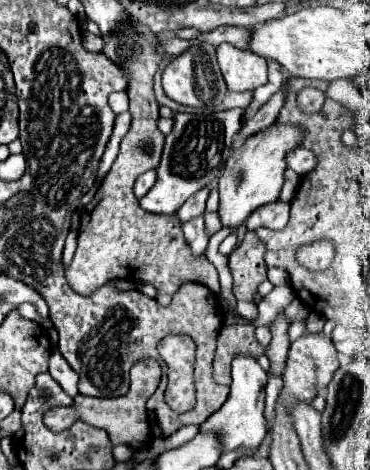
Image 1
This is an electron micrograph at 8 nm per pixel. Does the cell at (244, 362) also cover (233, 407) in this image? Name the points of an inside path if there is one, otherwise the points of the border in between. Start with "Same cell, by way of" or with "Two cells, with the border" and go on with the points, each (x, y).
Same cell, by way of (242, 386)

